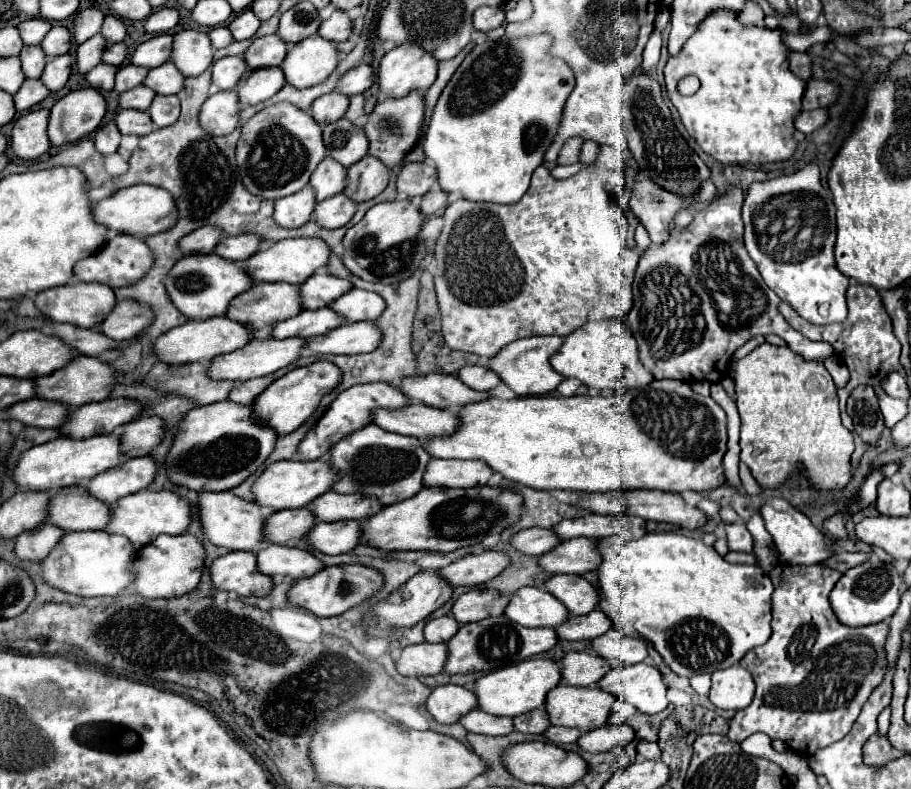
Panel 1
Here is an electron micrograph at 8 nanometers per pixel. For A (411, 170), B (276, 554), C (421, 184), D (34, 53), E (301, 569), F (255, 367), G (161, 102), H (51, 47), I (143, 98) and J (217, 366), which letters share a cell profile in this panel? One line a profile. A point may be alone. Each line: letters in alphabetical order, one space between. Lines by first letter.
A C
B E
D
F J
G
H
I

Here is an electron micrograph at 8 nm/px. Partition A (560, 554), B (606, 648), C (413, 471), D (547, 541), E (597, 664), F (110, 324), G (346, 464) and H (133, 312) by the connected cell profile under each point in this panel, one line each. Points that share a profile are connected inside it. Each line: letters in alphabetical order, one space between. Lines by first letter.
A
B
C G
D
E
F H

